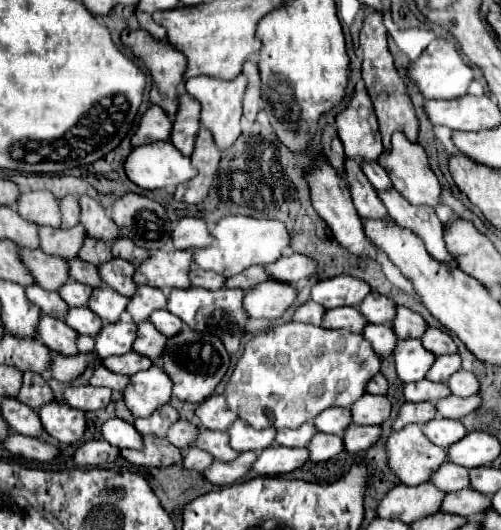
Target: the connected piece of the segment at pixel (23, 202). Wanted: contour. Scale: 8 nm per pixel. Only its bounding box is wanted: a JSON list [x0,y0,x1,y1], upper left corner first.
[17,190,61,228]

